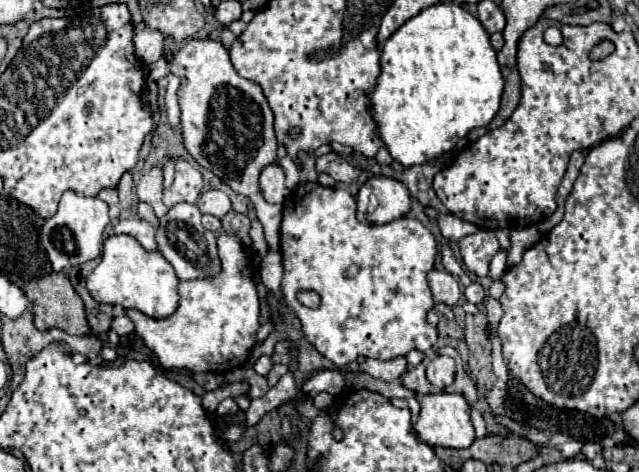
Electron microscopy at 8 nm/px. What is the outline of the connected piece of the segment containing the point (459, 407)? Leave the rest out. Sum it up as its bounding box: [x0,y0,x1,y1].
[414,394,474,448]

